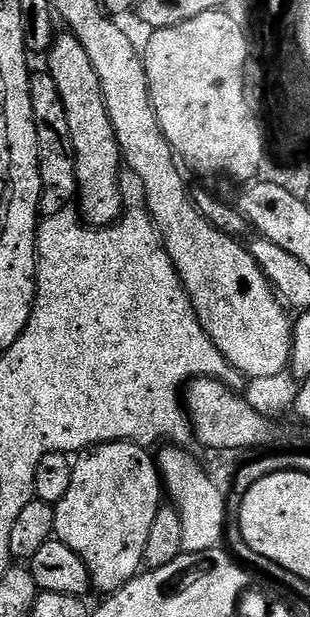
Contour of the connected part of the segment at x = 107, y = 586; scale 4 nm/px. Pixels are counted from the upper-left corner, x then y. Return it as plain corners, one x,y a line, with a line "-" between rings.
108,442
105,446
98,446
78,457
78,462
72,463
73,471
67,492
63,500
56,502
53,511
53,533
56,541
81,558
89,570
92,589
102,590
102,595
105,596
123,589
142,569
141,561
147,548
147,535
151,532
151,524
159,509
157,501
163,498
154,463
136,458
132,454
134,450
131,442

